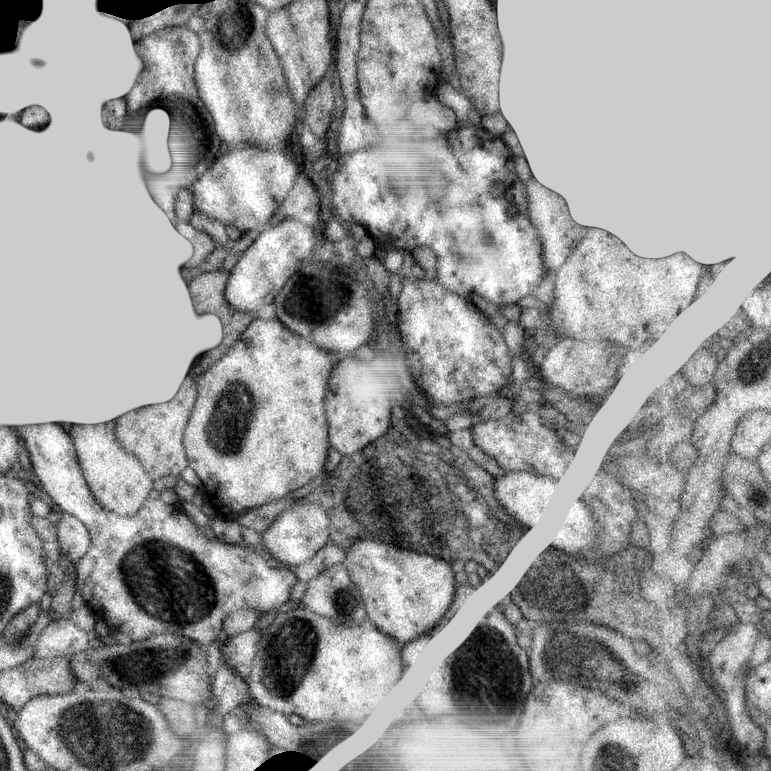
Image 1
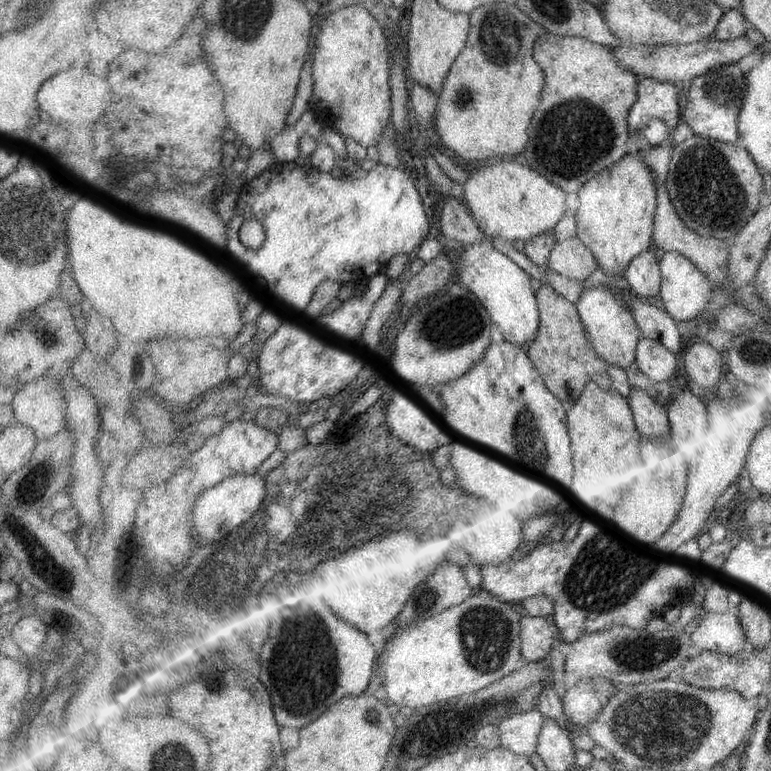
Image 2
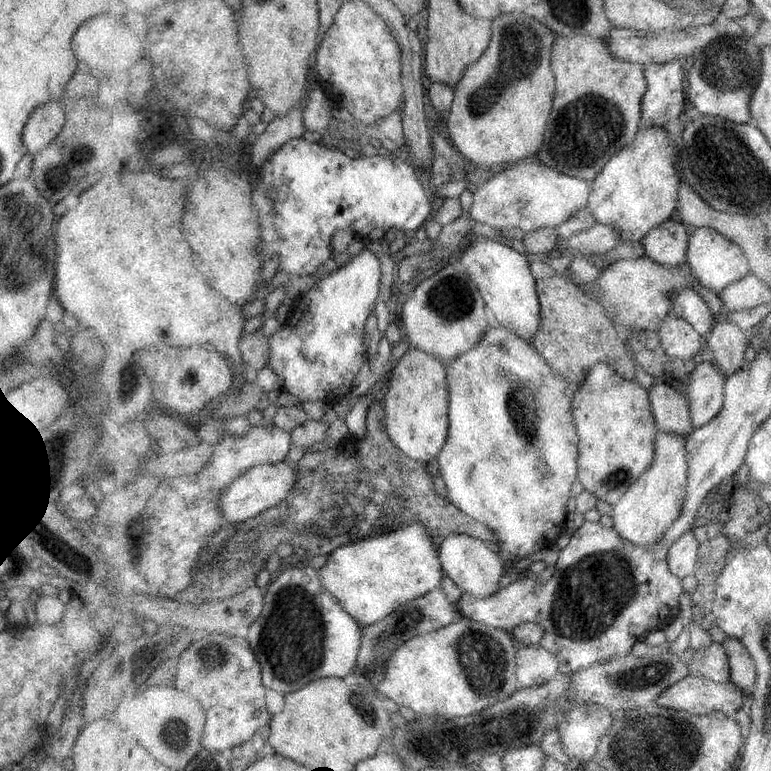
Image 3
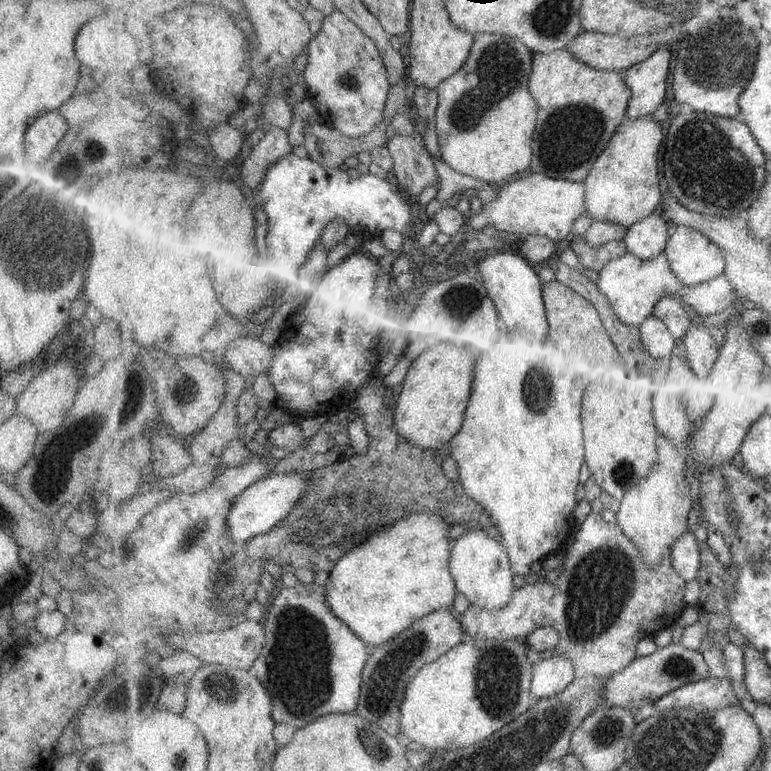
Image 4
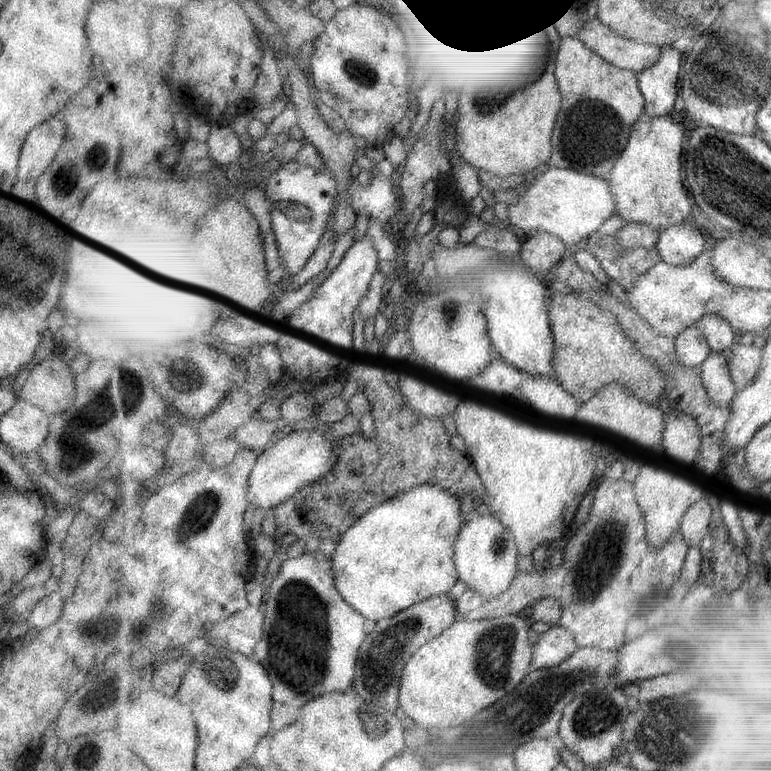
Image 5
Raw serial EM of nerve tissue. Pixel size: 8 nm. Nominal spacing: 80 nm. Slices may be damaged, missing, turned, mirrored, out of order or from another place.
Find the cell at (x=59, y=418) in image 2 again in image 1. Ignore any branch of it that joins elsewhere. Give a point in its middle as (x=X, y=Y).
(x=756, y=430)

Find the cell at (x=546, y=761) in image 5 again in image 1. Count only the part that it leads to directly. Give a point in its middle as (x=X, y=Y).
(x=244, y=753)

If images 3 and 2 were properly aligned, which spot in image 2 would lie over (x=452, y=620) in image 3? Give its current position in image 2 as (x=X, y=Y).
(x=463, y=599)

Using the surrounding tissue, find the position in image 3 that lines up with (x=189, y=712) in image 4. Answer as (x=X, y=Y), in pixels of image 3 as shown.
(x=183, y=681)

